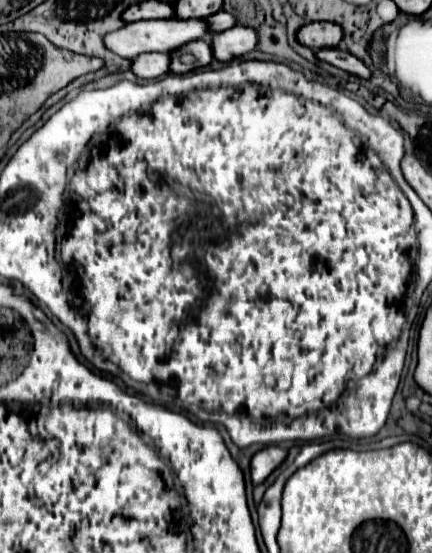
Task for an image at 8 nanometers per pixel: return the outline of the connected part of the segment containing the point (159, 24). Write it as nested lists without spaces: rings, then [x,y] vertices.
[[[160,19],[160,21],[134,21],[124,25],[124,29],[116,29],[108,35],[104,35],[104,45],[106,49],[110,49],[112,53],[124,57],[124,59],[134,59],[142,53],[170,53],[172,49],[178,49],[180,45],[200,39],[200,37],[212,37],[212,33],[208,31],[206,23],[202,19]]]

